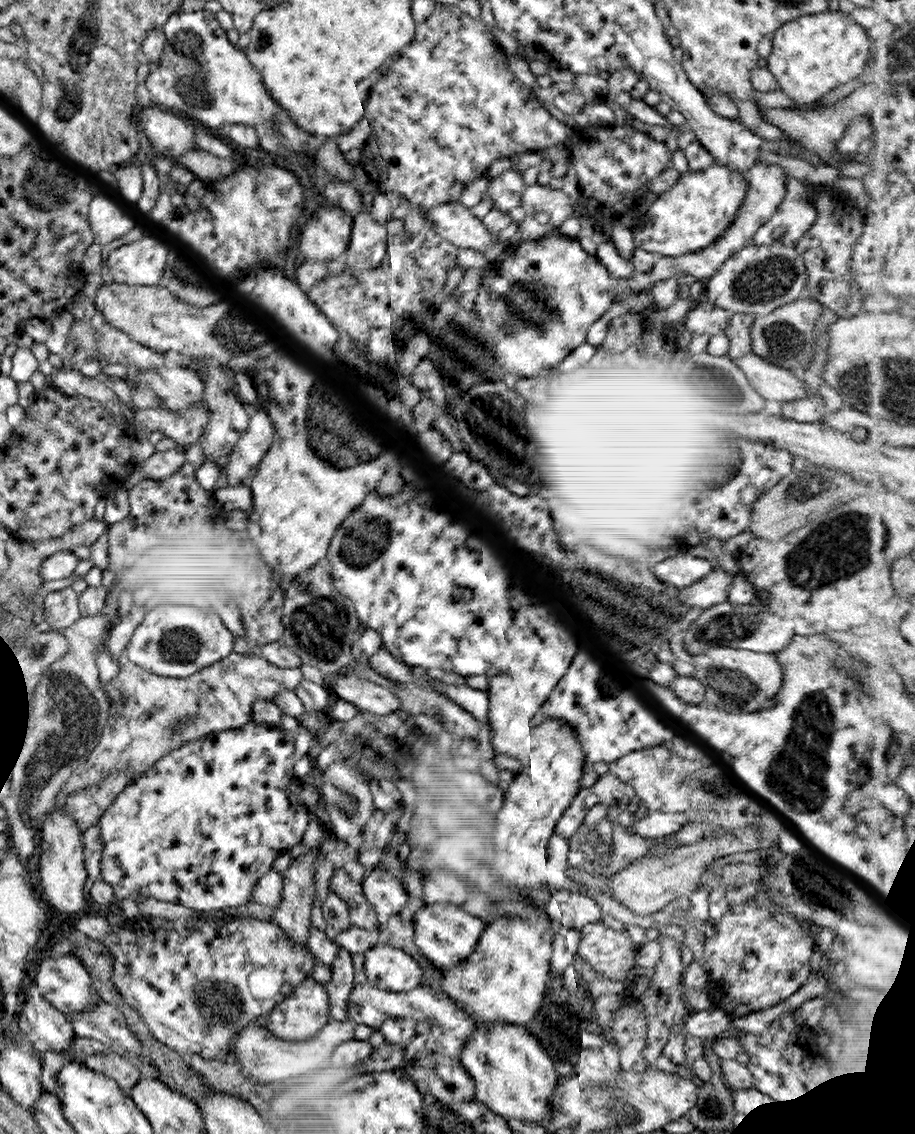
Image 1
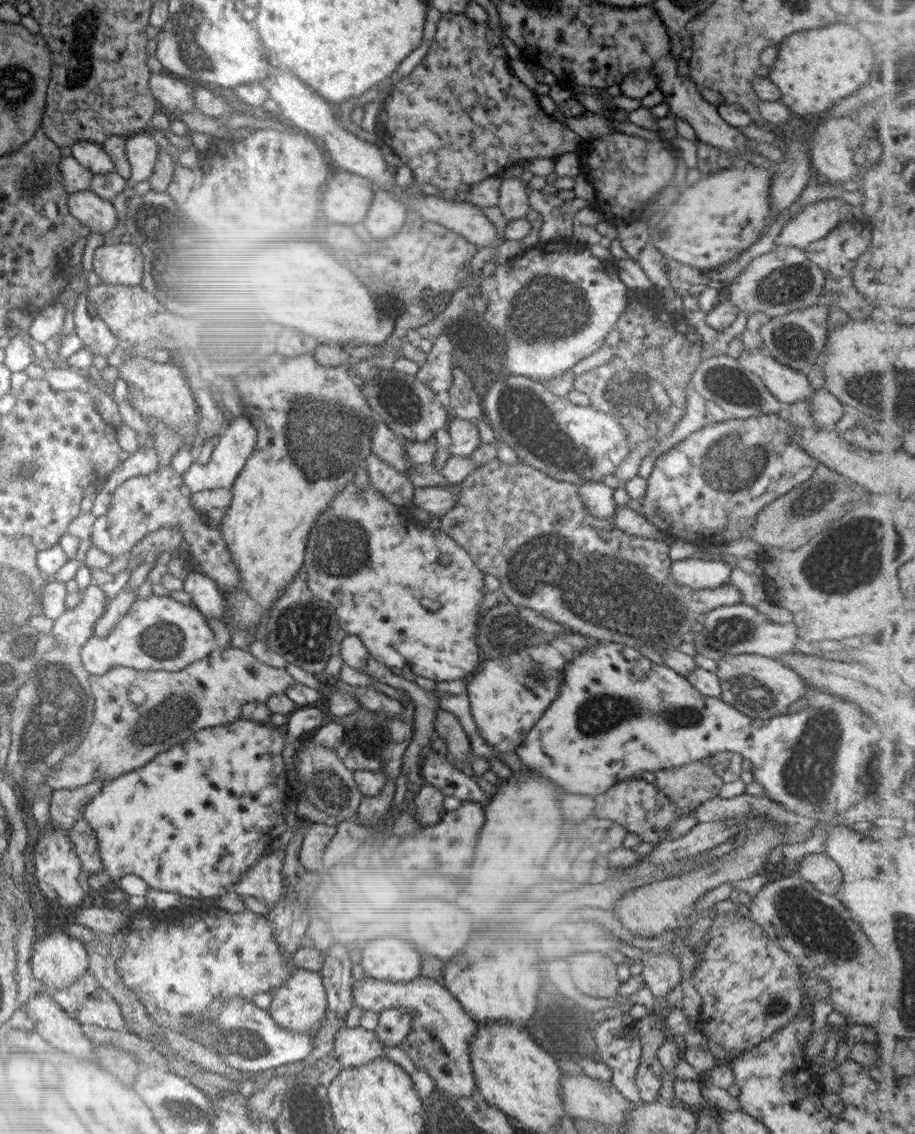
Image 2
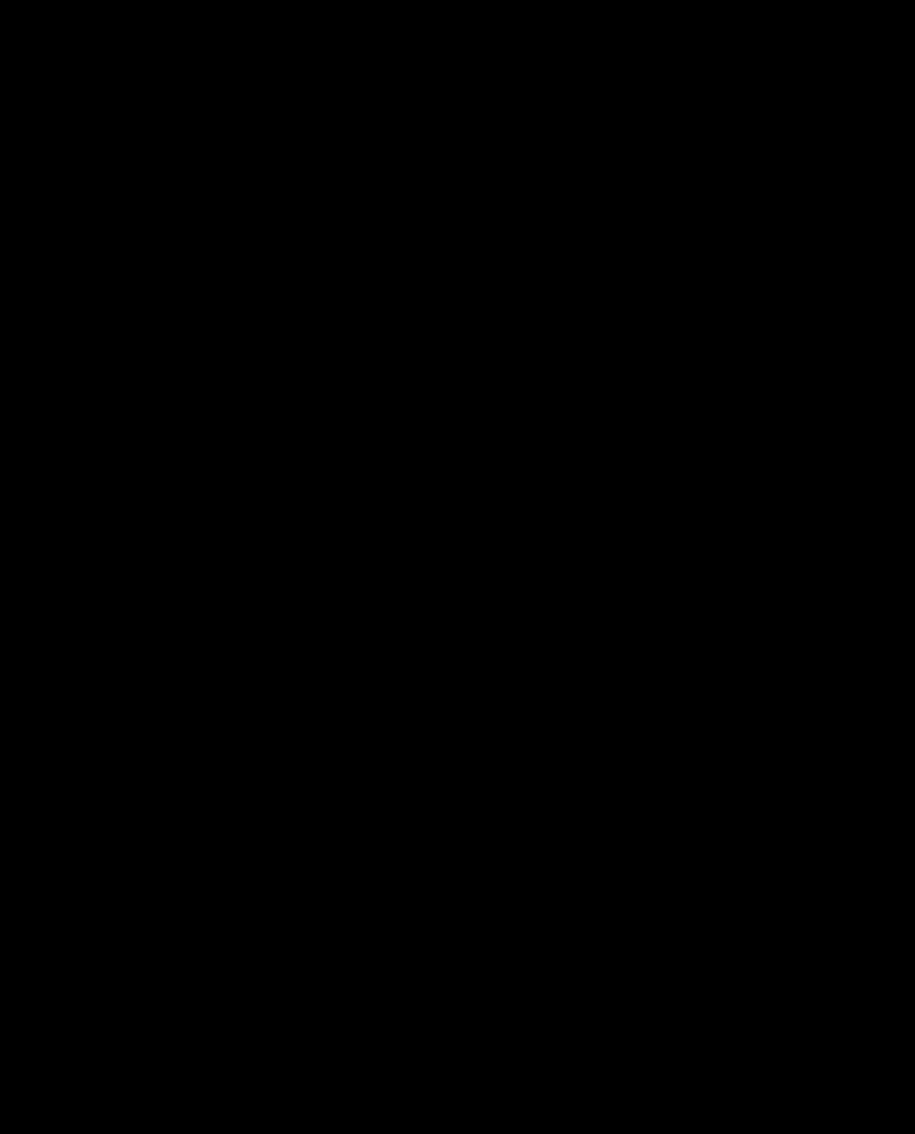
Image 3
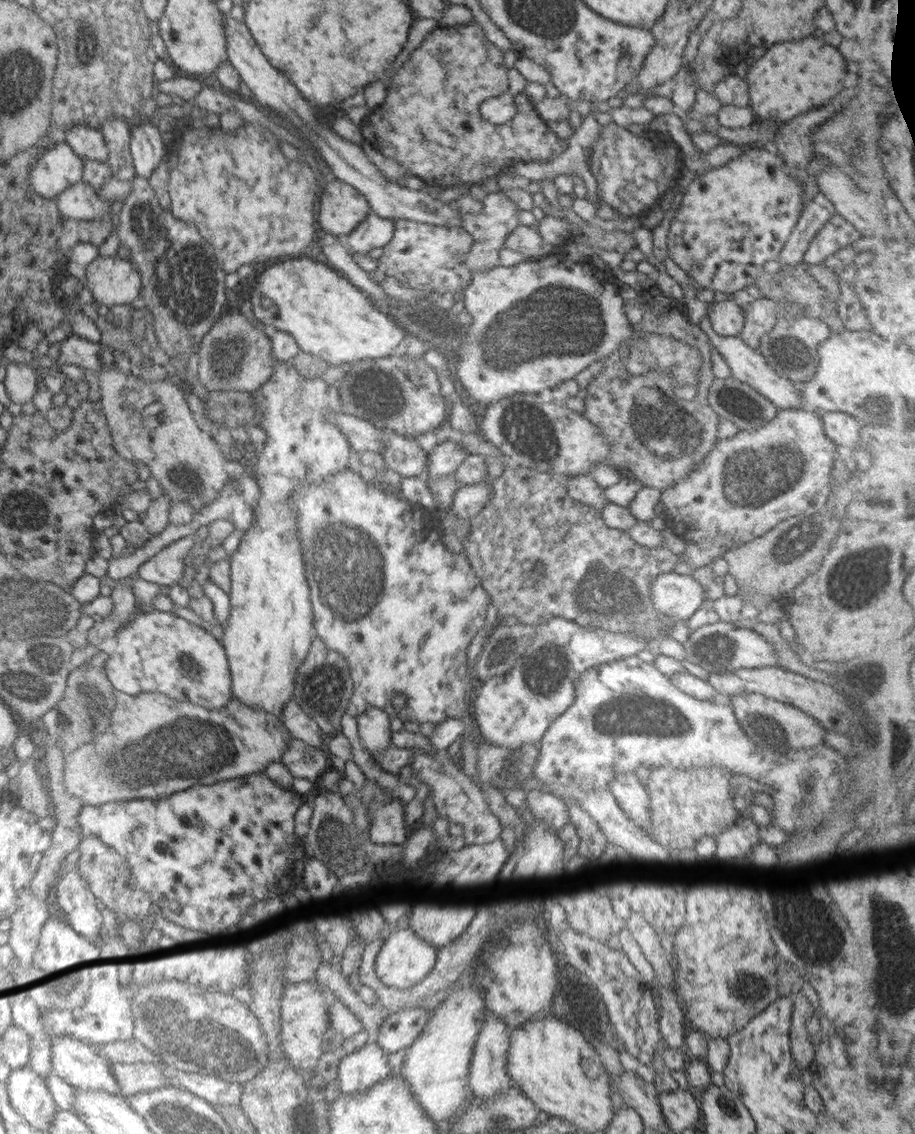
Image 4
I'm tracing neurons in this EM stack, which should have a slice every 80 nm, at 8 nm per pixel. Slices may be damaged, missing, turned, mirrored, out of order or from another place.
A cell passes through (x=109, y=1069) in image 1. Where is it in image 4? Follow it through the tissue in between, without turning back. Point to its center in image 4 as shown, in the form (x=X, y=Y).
(x=130, y=1078)

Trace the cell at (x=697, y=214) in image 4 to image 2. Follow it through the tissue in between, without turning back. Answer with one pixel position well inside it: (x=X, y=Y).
(x=713, y=221)

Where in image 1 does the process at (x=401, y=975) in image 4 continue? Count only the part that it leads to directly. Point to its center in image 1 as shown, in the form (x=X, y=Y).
(x=389, y=969)

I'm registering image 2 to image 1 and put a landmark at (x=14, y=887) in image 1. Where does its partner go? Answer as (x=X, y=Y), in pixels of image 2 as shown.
(x=7, y=874)

